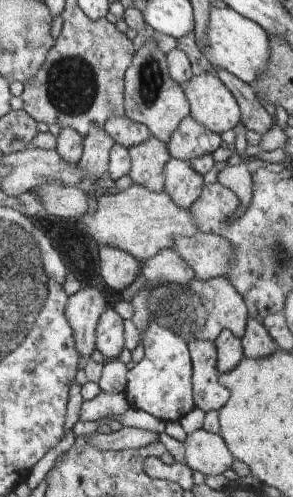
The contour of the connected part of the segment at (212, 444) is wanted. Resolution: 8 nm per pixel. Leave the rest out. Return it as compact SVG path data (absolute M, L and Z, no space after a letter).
M205 429L192 432L185 438L185 462L193 470L199 470L205 476L223 474L235 462L235 458L223 437Z

